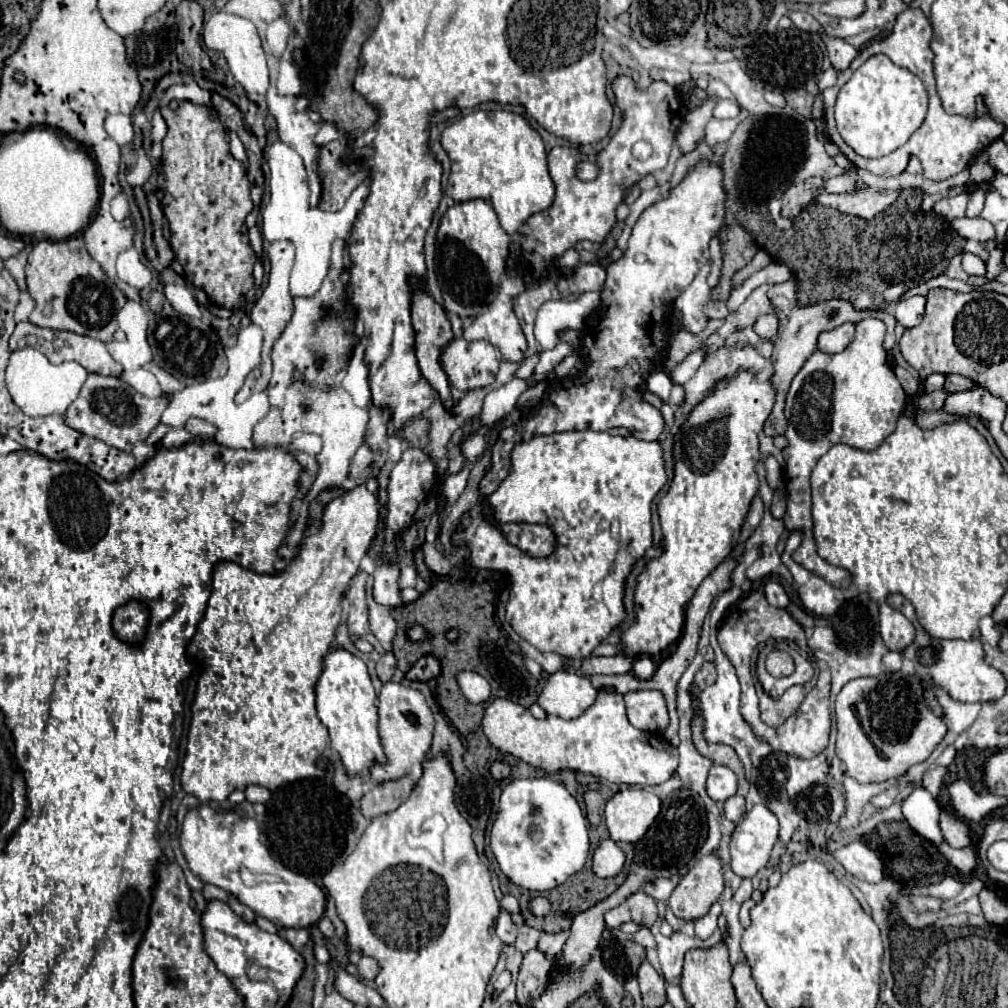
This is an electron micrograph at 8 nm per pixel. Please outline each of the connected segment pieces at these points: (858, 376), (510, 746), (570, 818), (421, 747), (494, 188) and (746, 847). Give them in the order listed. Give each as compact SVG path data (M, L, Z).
M864 319L856 325L856 337L846 351L836 355L814 351L792 379L786 397L788 429L784 435L788 439L788 447L782 449L782 455L786 461L788 509L784 515L784 525L788 531L800 529L804 533L802 545L794 553L794 559L838 589L850 585L850 573L846 569L828 565L816 553L810 515L810 473L832 445L846 443L856 449L872 451L894 431L908 395L898 383L882 347L884 329L886 327L880 319Z
M598 691L598 699L582 717L564 721L548 715L544 721L508 699L494 699L484 713L482 727L490 743L502 753L510 753L548 773L572 769L592 773L600 779L626 785L660 785L668 781L678 767L678 751L658 737L654 745L650 735L632 727L626 717L624 699L618 693Z
M550 777L512 779L502 795L490 833L490 847L502 873L528 891L548 891L578 873L590 853L588 827L578 801Z
M390 681L382 687L378 695L378 715L380 715L380 723L378 723L380 741L388 757L388 765L372 767L370 777L374 783L400 779L402 775L408 775L416 763L422 763L426 759L432 743L432 733L434 733L434 717L424 695L418 689L406 687L402 683Z
M476 111L460 121L452 123L442 131L442 147L448 153L452 161L452 171L448 177L446 195L454 201L470 201L470 199L486 199L494 207L502 229L508 235L518 235L520 227L526 223L526 219L534 213L540 213L548 209L554 201L554 183L548 173L546 163L546 151L540 135L530 127L530 123L516 113L510 111L496 111L496 113L484 113Z
M758 805L750 813L744 815L744 819L736 825L730 841L730 867L732 871L742 879L752 879L760 869L766 867L772 847L778 841L778 819L776 815L770 815L766 807Z

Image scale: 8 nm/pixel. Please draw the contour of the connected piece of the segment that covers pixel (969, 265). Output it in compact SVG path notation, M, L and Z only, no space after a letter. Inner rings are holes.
M962 253L962 269L968 273L968 275L986 275L986 265L980 257L972 255L972 253Z

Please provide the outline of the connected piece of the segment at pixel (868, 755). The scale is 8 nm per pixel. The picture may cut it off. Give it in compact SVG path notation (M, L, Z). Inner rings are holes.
M896 671L878 677L852 679L842 687L842 693L846 701L852 701L854 705L844 705L840 699L836 701L836 753L846 763L848 775L858 783L880 783L904 775L912 765L926 761L946 735L946 725L928 707L924 685L916 675Z

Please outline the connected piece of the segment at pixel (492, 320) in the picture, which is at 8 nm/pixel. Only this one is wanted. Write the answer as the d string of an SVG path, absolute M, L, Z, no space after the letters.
M506 277L502 283L500 283L500 291L498 291L498 297L496 301L488 307L486 313L482 313L472 325L466 327L466 339L468 341L474 341L474 339L484 339L484 341L490 341L506 361L522 361L524 359L524 351L526 351L526 339L524 339L524 333L520 329L520 323L514 315L514 309L512 309L512 299L518 297L520 293L526 291L526 285L520 277Z

